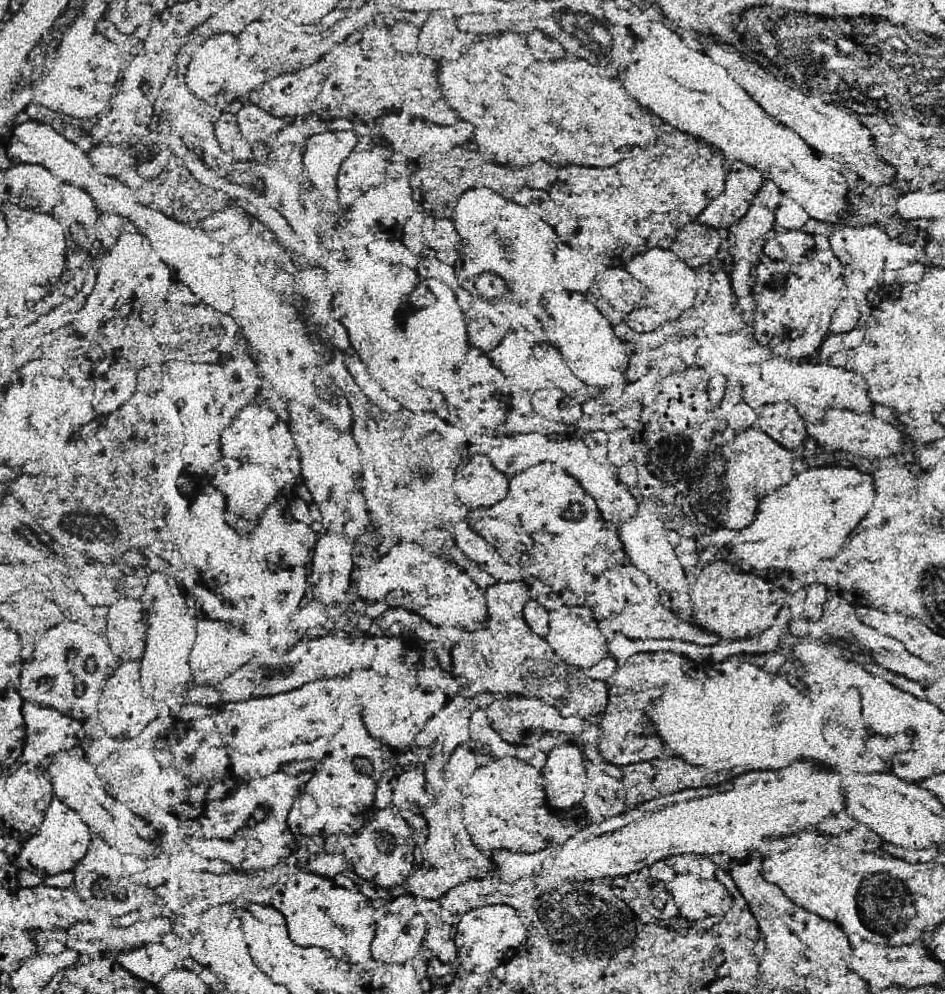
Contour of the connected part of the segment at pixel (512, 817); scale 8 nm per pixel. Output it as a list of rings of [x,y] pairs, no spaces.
[[[516,758],[492,760],[488,762],[488,766],[480,766],[468,778],[464,790],[464,826],[480,852],[536,852],[548,842],[568,836],[576,830],[576,812],[572,808],[552,810],[550,806],[546,806],[540,774],[532,766]]]

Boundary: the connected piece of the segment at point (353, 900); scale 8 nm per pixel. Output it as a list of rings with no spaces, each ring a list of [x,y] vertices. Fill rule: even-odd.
[[[302,870],[300,874],[280,878],[278,892],[270,904],[284,914],[294,944],[328,950],[336,958],[342,974],[346,974],[354,964],[374,972],[376,962],[370,956],[376,930],[374,908],[360,892],[336,886],[332,878]]]

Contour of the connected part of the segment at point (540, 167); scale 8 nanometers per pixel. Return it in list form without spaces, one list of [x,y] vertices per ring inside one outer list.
[[[534,162],[532,166],[526,168],[526,184],[528,188],[542,188],[542,190],[548,190],[554,182],[556,182],[556,174],[558,170],[548,164],[548,162]]]

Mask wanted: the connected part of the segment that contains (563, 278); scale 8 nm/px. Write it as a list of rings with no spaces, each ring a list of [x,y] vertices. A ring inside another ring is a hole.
[[[564,242],[558,244],[556,258],[562,290],[586,294],[596,276],[596,268],[592,266],[592,262],[582,252],[566,246]]]

